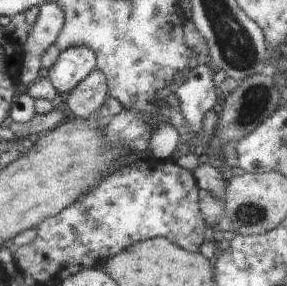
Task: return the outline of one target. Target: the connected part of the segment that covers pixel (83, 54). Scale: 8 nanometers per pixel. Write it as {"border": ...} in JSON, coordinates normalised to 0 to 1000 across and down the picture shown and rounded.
{"border":[[[261,161],[216,178],[167,241],[167,273],[202,325],[244,322],[334,234],[331,185],[310,164]]]}

